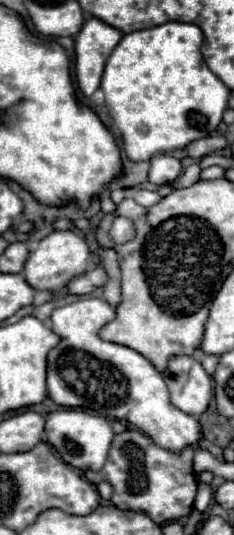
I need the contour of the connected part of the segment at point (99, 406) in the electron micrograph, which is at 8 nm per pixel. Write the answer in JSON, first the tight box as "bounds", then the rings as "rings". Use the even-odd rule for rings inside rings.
{"bounds":[48,297,202,453],"rings":[[[96,297],[80,299],[76,303],[70,303],[66,307],[52,311],[52,317],[50,317],[52,331],[60,337],[60,343],[48,353],[48,393],[50,393],[50,399],[60,407],[80,407],[88,413],[104,415],[108,419],[110,417],[120,419],[120,421],[128,419],[128,423],[132,423],[134,427],[144,431],[148,437],[152,437],[152,441],[158,447],[164,447],[172,453],[182,453],[186,447],[198,445],[202,441],[200,421],[170,403],[168,387],[162,379],[162,373],[158,373],[152,367],[152,363],[146,357],[142,357],[140,353],[136,353],[134,349],[124,347],[124,345],[116,345],[116,343],[108,343],[98,337],[98,331],[106,323],[110,323],[114,317],[116,317],[116,309],[108,301],[96,299]]]}

